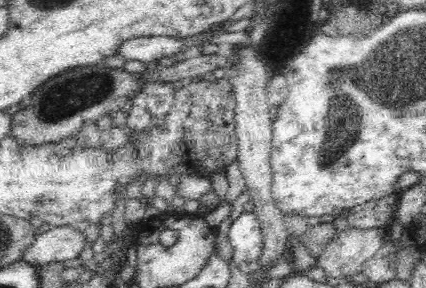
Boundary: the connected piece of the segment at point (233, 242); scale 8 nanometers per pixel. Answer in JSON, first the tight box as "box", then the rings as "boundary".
{"box":[228,212,264,263],"boundary":[[[242,212],[231,222],[228,231],[228,242],[233,248],[233,259],[240,262],[255,263],[261,256],[264,241],[262,228],[253,212]]]}

